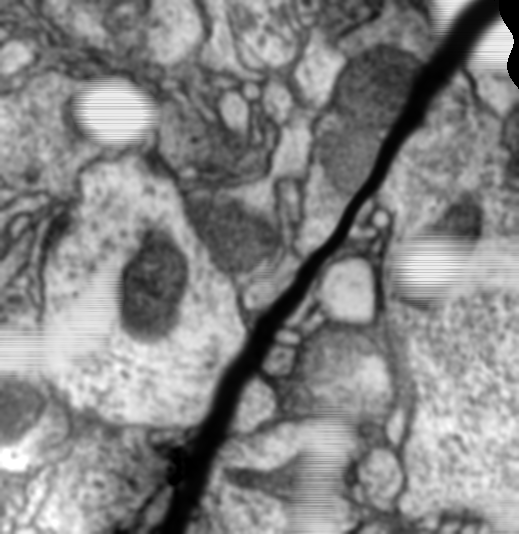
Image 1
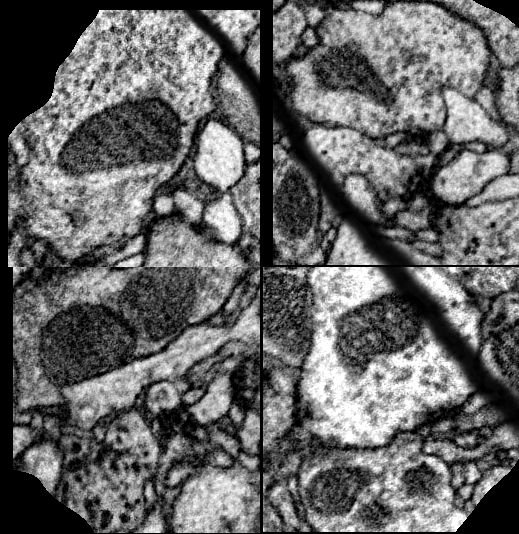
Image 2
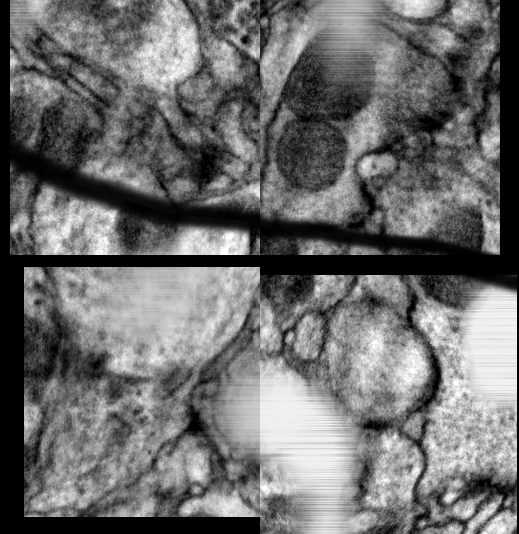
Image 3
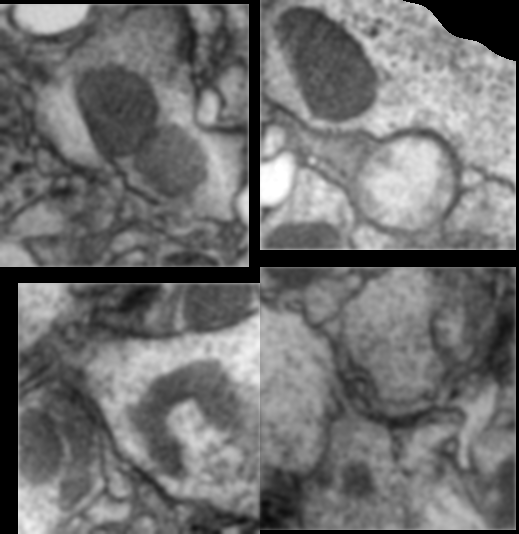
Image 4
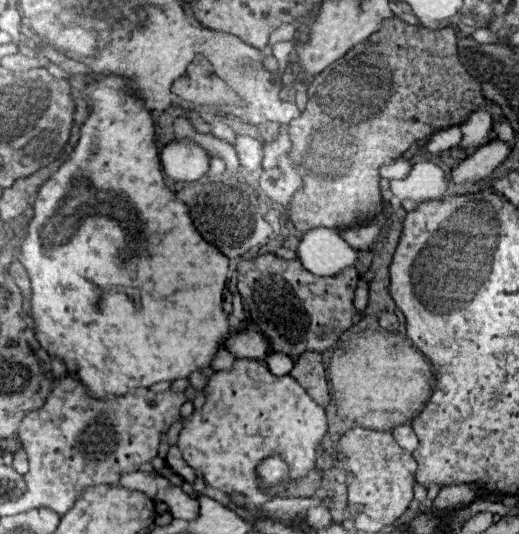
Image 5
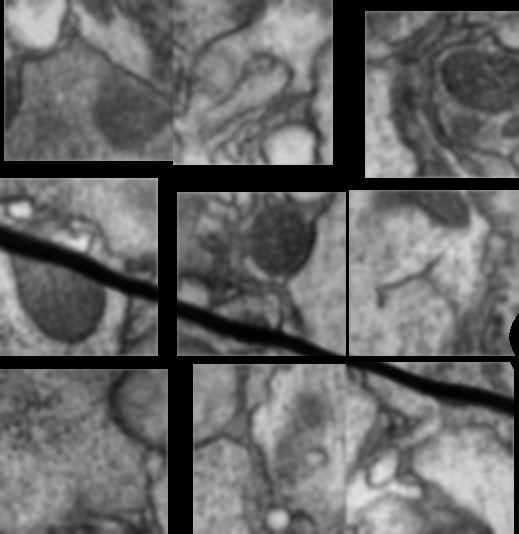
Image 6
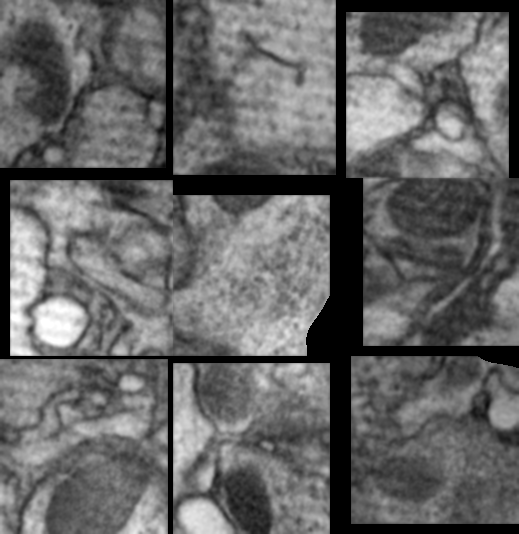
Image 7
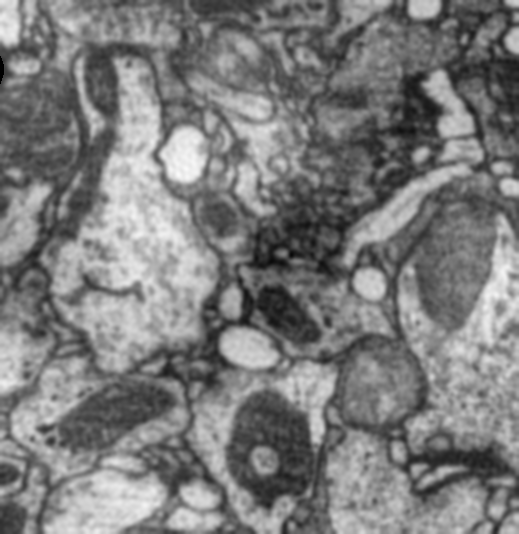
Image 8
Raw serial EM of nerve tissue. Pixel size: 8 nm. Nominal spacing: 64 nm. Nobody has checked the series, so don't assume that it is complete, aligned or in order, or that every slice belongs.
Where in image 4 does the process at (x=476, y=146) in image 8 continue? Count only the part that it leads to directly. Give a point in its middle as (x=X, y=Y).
(x=200, y=16)

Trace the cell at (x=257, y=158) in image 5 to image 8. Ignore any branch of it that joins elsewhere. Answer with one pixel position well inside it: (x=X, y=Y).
(x=247, y=188)

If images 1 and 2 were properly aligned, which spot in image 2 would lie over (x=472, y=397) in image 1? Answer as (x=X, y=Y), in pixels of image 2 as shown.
(x=174, y=14)

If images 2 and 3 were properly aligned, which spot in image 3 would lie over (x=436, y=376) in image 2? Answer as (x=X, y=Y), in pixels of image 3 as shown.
(x=72, y=207)

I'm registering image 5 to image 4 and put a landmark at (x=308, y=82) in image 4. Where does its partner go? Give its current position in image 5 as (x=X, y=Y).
(x=434, y=249)

